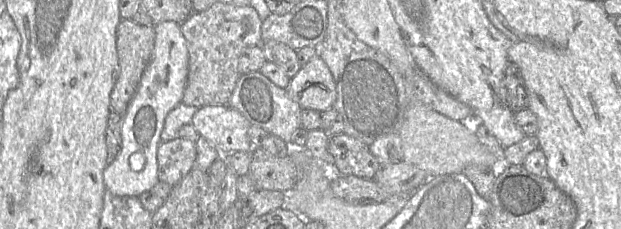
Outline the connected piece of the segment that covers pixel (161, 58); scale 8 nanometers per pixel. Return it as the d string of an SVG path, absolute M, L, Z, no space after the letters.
M165 21L153 25L152 55L123 115L121 150L103 172L106 190L114 195L138 197L159 182L157 149L162 142L161 133L169 112L182 103L188 76L188 49L180 24Z

